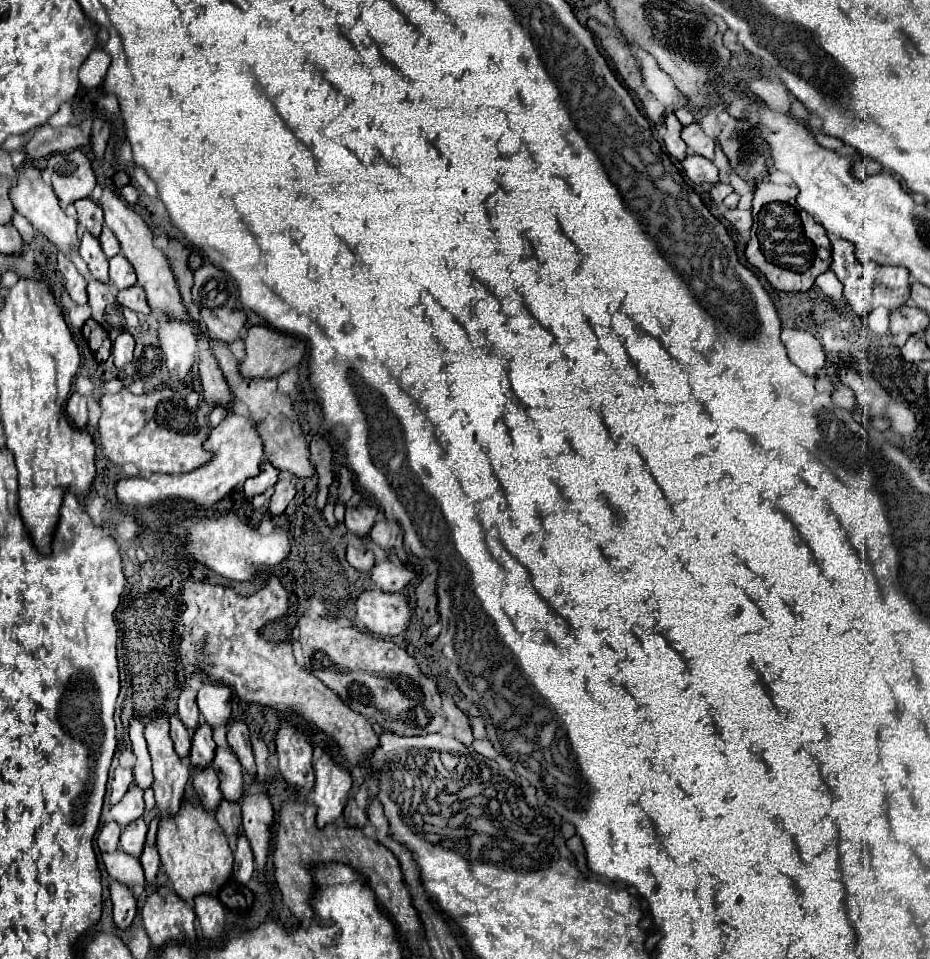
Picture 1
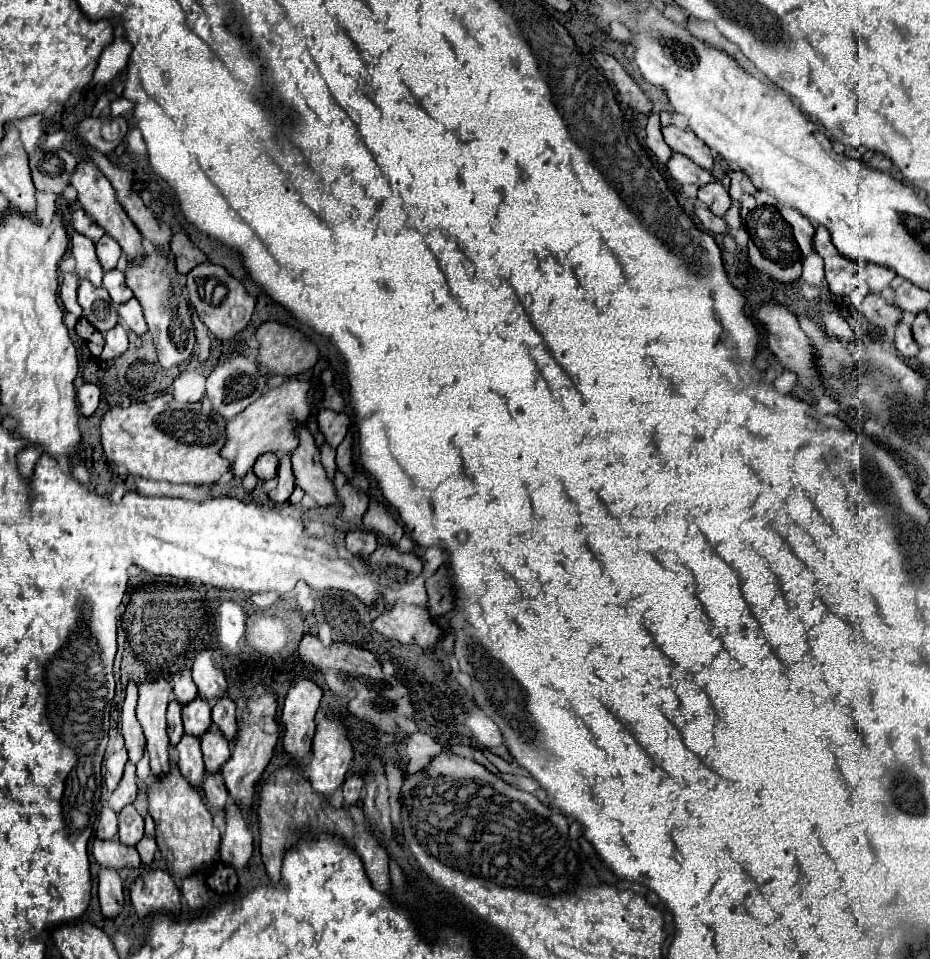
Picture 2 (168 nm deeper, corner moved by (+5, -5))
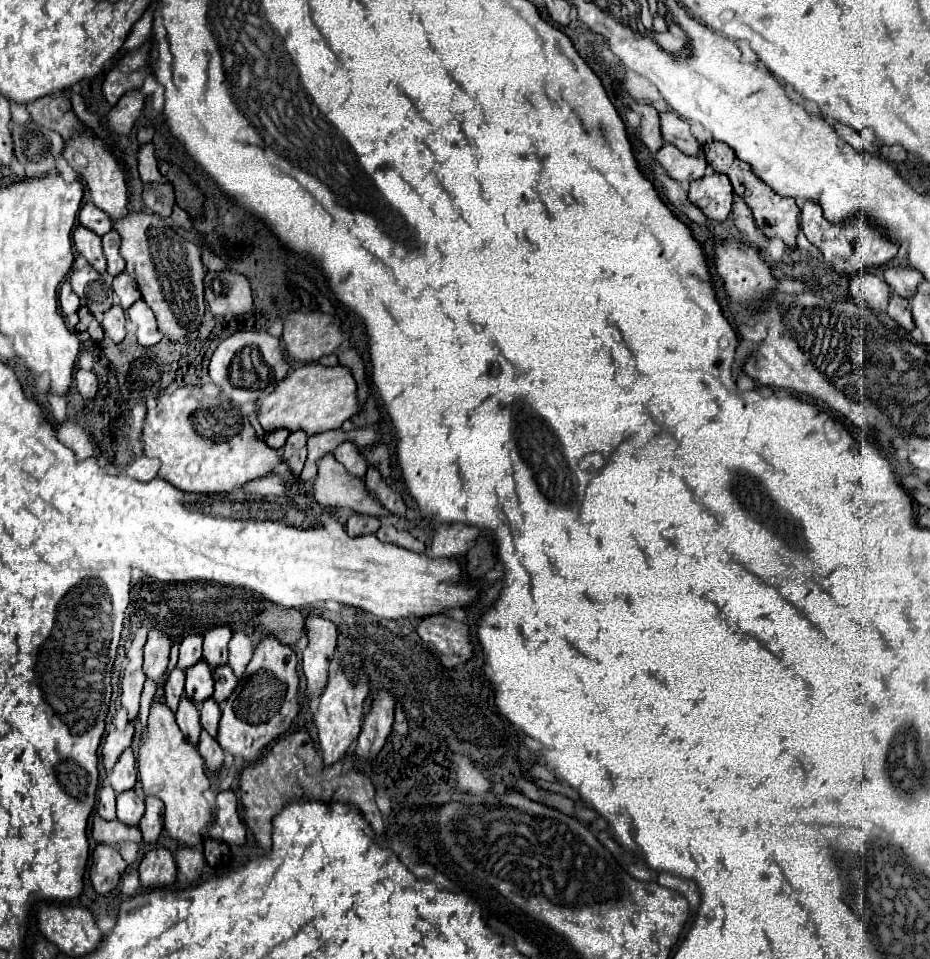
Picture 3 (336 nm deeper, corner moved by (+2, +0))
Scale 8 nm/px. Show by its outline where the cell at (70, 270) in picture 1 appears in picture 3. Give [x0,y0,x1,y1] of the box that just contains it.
[60,280,80,314]

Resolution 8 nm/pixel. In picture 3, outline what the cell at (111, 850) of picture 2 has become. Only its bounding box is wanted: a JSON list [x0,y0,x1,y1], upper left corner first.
[92,816,140,846]

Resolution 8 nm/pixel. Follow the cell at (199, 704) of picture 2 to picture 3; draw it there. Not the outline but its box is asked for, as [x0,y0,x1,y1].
[186,660,214,704]

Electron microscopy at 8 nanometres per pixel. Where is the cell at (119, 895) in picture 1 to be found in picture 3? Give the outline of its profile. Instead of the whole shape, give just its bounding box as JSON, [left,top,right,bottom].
[90,844,128,896]

